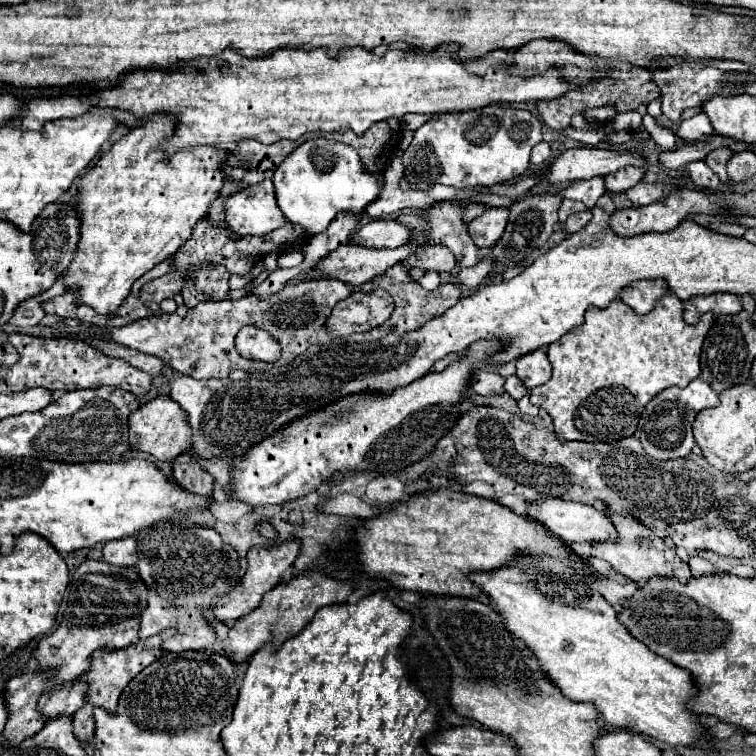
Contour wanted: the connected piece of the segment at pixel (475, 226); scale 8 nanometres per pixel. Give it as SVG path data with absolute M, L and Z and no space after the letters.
M485 209L483 215L469 223L469 235L481 249L491 249L505 231L509 211L507 209Z

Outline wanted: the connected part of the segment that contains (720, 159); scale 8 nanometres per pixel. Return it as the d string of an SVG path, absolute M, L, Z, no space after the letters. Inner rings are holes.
M715 149L707 155L705 163L719 175L719 179L725 183L729 179L727 175L727 161L733 157L733 151L725 151L725 149Z

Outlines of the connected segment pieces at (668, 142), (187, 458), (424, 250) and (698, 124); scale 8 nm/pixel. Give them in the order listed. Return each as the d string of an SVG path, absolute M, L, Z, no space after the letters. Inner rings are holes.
M649 113L643 117L643 127L649 131L651 139L653 139L659 147L663 147L663 151L669 151L669 149L675 149L675 147L677 147L675 133L669 131L669 129L665 129L665 127L659 127L657 121L655 121Z
M183 455L181 461L173 461L173 475L175 481L179 481L179 485L191 493L203 495L207 499L213 499L213 477L209 477L209 473L201 471L195 465L195 457L193 455Z
M427 243L427 245L419 245L419 249L415 249L411 257L407 257L405 265L407 267L419 265L423 269L435 269L439 273L449 273L455 269L455 255L443 245Z
M697 113L695 117L681 121L681 123L679 123L679 129L677 129L677 135L679 135L683 141L687 141L687 143L695 143L695 141L707 139L709 135L713 135L709 117L707 117L705 113Z

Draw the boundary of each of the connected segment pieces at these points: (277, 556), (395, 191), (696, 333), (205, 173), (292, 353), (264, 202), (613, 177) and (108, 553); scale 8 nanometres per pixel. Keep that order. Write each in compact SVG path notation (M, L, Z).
M289 539L289 541L281 543L279 547L271 545L271 547L253 547L253 549L249 549L249 553L247 553L247 571L245 571L239 587L229 591L225 597L221 597L221 601L215 603L217 621L231 623L231 621L237 621L243 615L249 615L261 603L263 595L267 591L271 591L275 585L281 583L281 573L287 571L293 565L293 561L299 555L299 547L301 547L299 539Z
M395 155L389 163L389 167L385 169L385 187L381 191L381 197L373 203L369 203L367 211L373 219L381 219L381 217L389 217L393 213L401 213L401 211L409 211L409 209L427 209L438 200L435 200L429 193L411 193L411 191L401 191L399 189L399 179L403 175L403 165L401 165L401 157Z
M673 293L663 295L655 309L639 315L631 311L623 301L615 299L607 309L591 307L585 313L585 323L567 331L559 341L549 345L549 361L553 365L553 377L531 389L531 403L545 409L553 423L559 441L619 441L629 437L637 429L643 407L667 387L687 387L699 375L699 355L705 335L713 323L713 315L701 315L697 325L683 321L683 303Z
M153 115L145 125L131 129L121 141L117 141L79 181L79 199L73 201L79 213L79 245L71 265L61 273L67 289L77 291L79 305L89 305L97 313L111 315L129 295L133 283L149 269L171 257L189 237L199 219L209 213L211 201L215 201L223 189L225 175L221 173L221 161L225 149L209 145L181 149L167 155L159 145L171 139L175 133L175 119L169 115Z
M299 277L293 283L287 283L279 293L261 299L257 295L247 295L241 299L227 301L205 301L189 309L185 317L173 315L151 315L139 321L133 321L125 327L111 329L111 339L117 343L155 355L173 367L177 373L189 375L193 379L227 379L233 369L255 369L259 363L247 363L235 349L235 335L245 325L255 325L271 333L281 345L279 365L291 363L301 355L309 345L326 345L333 341L325 331L327 317L339 299L345 299L353 289L331 277Z
M267 179L267 181L261 181L259 185L251 185L233 193L225 201L225 221L239 235L263 235L281 227L287 219L283 217L283 211L279 211L279 207L275 205L273 181Z
M623 167L617 173L611 173L605 177L609 191L627 191L635 187L645 177L645 169L639 167Z
M127 537L127 539L105 543L103 561L107 561L109 565L117 565L117 567L133 567L137 563L135 539Z

